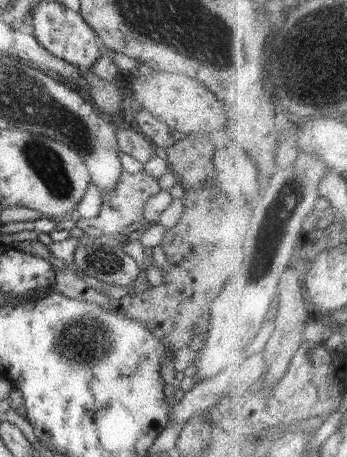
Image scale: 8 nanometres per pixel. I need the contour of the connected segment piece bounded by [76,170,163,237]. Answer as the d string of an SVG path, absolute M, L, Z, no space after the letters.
M123 170L118 182L108 192L101 193L103 201L99 215L92 218L77 217L76 226L85 234L94 237L102 235L132 237L145 227L142 214L144 214L143 208L146 200L161 190L163 189L158 185L158 180L148 175L144 170L137 173L129 173Z

